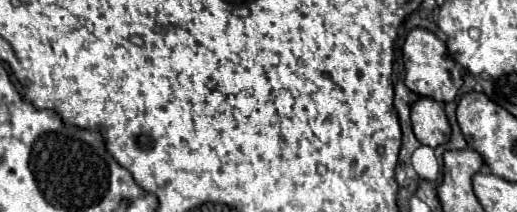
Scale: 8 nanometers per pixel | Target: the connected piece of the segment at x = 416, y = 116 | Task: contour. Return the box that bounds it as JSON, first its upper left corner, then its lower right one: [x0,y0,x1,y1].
[411,96,451,148]

